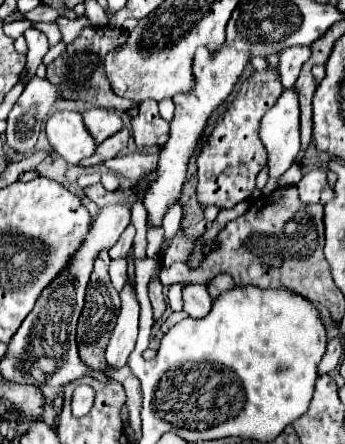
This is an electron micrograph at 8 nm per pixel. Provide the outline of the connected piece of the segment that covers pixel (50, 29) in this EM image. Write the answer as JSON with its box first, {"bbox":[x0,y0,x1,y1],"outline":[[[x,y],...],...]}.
{"bbox":[35,22,61,46],"outline":[[[37,22],[35,28],[47,34],[47,38],[49,38],[49,44],[51,44],[51,46],[53,46],[53,44],[57,44],[57,42],[59,42],[59,38],[61,38],[61,36],[59,36],[59,28],[55,26],[55,22]]]}

